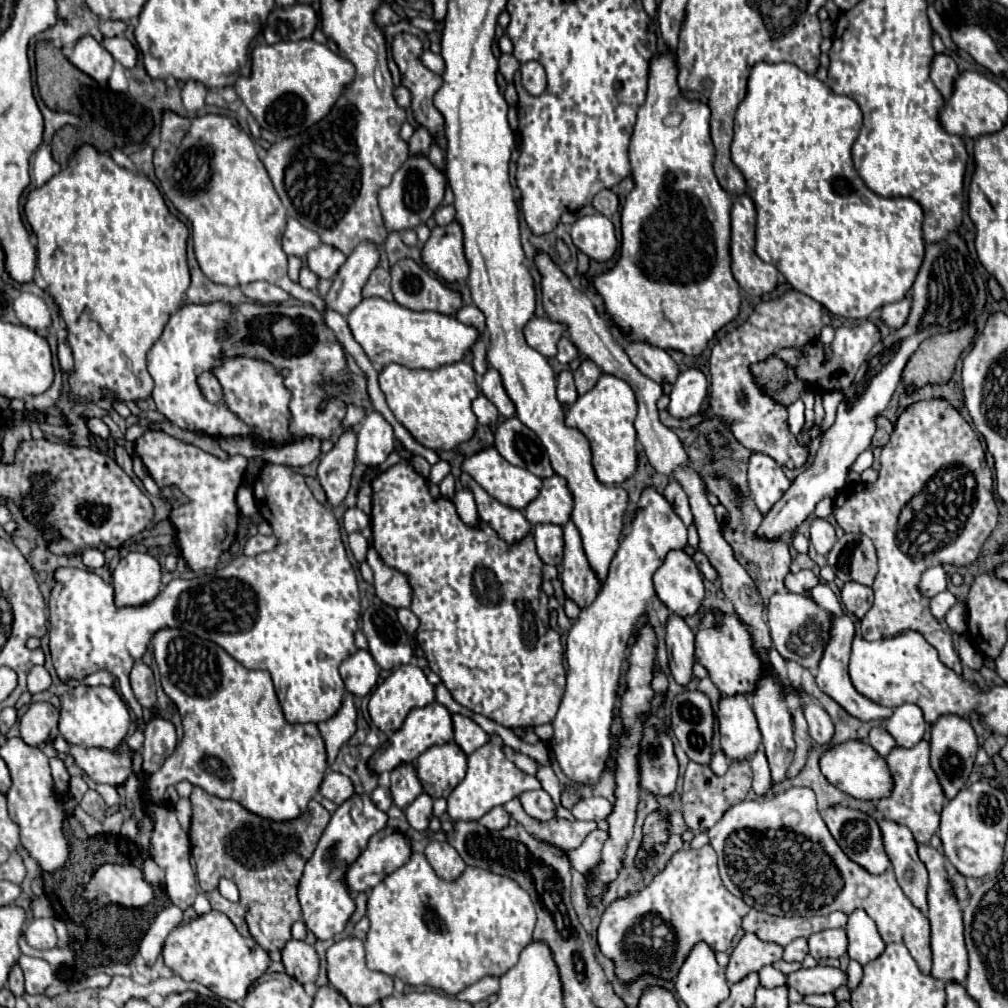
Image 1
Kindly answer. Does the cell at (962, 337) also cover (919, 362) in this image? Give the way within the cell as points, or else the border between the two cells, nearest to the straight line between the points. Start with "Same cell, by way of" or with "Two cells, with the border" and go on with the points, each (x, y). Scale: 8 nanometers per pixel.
Same cell, by way of (939, 343)

